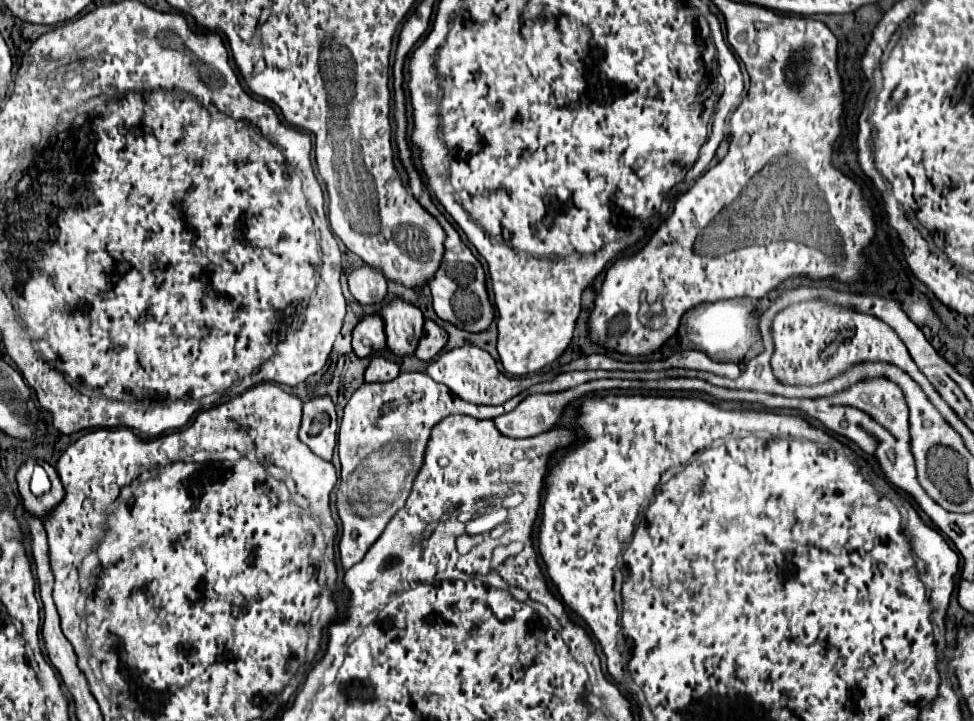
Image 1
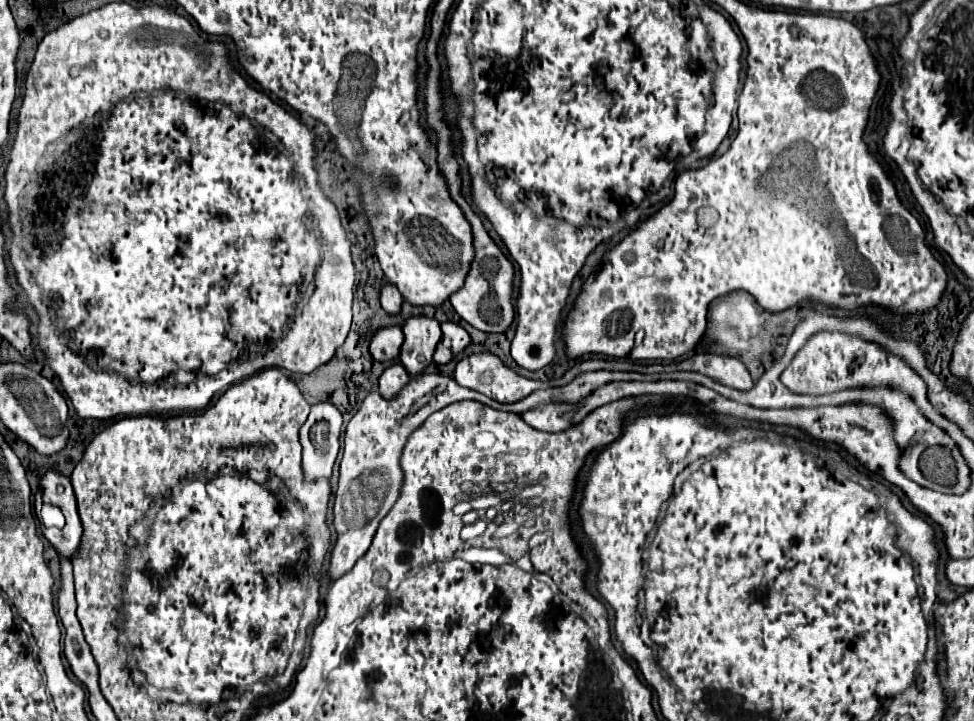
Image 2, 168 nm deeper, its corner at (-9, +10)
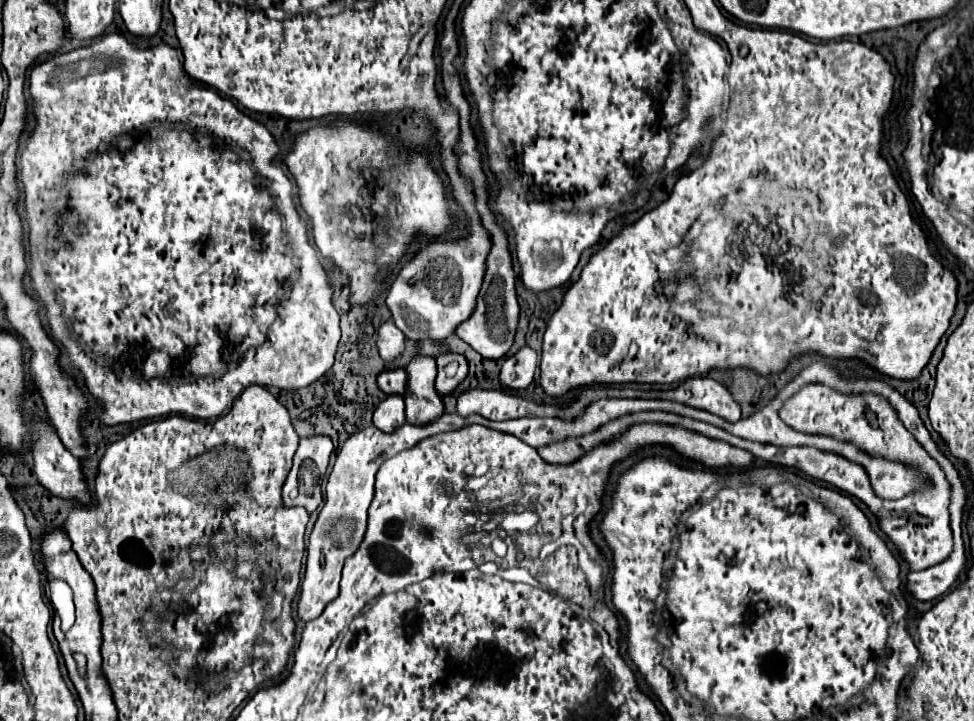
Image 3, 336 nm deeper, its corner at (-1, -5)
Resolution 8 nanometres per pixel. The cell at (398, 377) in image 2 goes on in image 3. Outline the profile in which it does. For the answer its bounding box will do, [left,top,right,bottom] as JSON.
[373,396,405,432]

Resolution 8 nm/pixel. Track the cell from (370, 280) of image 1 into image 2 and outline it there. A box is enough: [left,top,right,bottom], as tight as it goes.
[379,281,403,315]

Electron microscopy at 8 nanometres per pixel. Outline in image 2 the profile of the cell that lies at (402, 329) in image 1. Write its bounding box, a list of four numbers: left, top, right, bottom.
[399,315,441,377]

